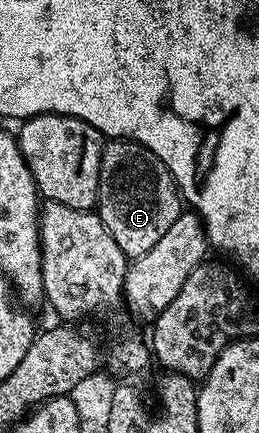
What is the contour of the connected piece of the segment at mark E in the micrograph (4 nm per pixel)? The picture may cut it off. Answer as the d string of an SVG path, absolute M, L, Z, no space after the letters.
M109 139L101 152L95 212L126 258L151 251L183 211L183 198L169 168L138 141Z

